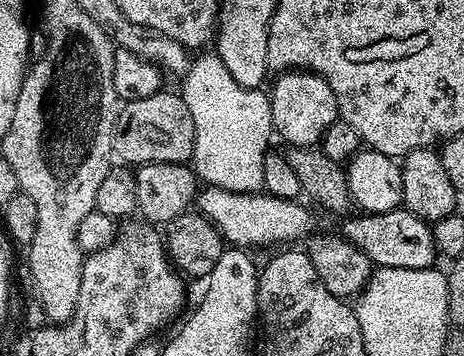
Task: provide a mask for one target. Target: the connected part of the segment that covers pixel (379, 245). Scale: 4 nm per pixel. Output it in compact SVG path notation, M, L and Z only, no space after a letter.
M396 209L380 215L355 213L344 218L342 223L343 238L350 241L376 268L425 269L436 266L437 252L431 232L432 224L425 219L419 219L412 211Z

